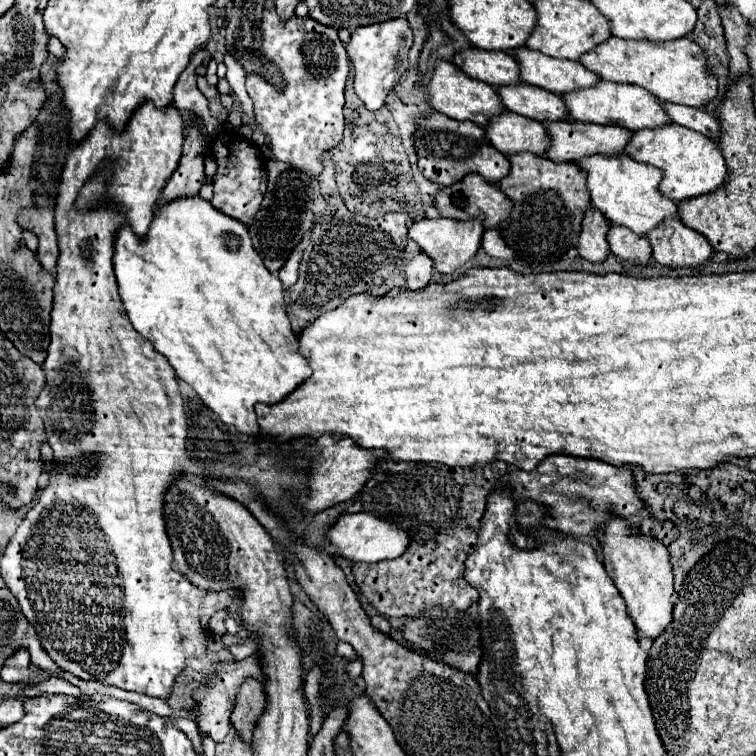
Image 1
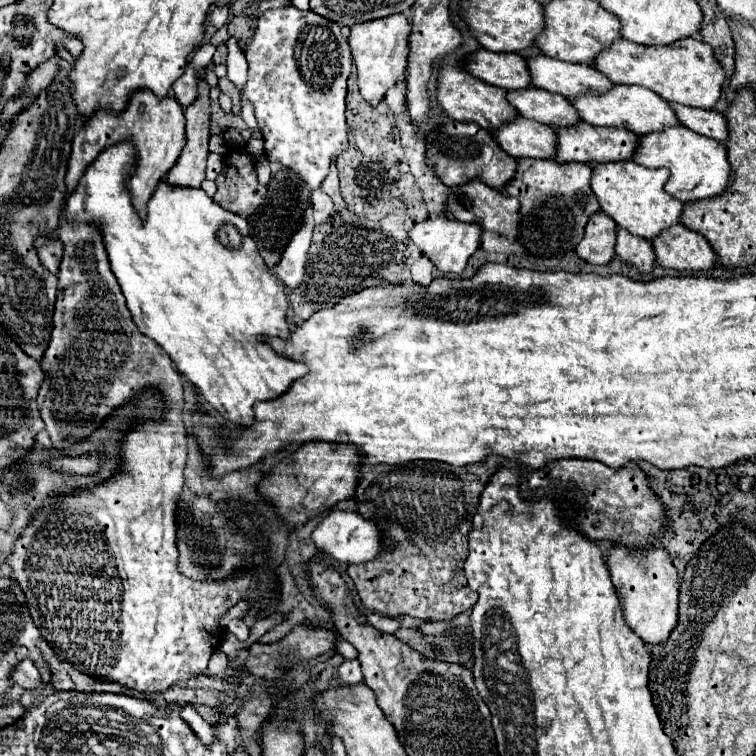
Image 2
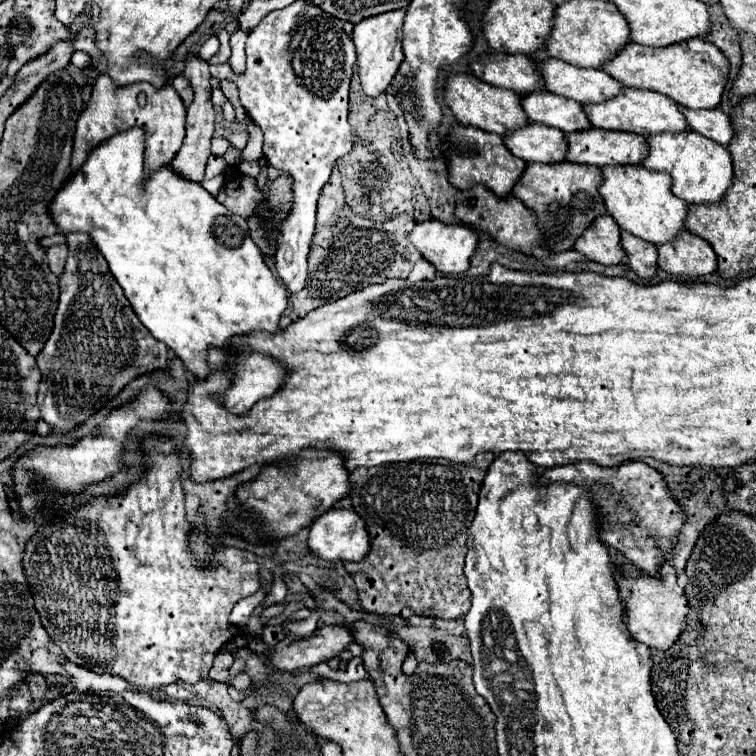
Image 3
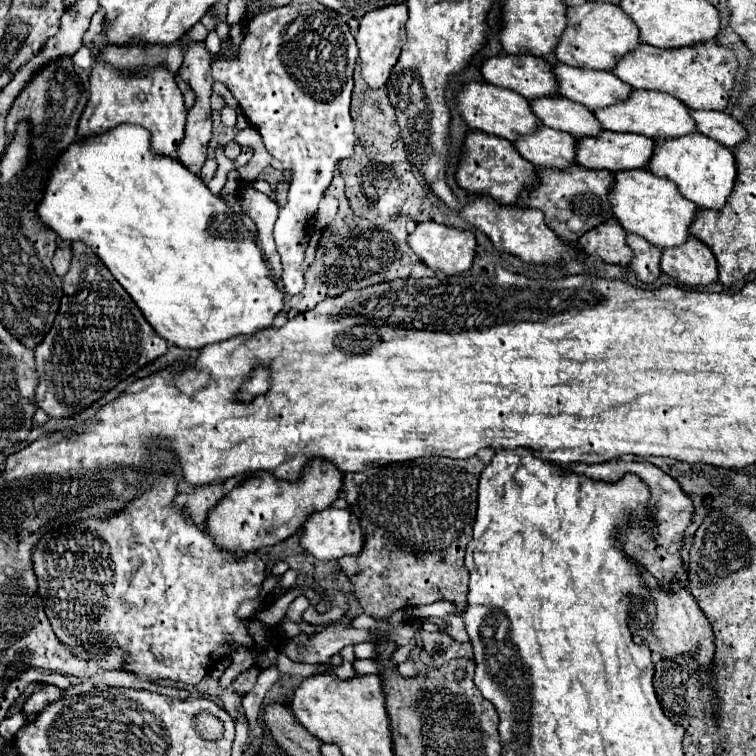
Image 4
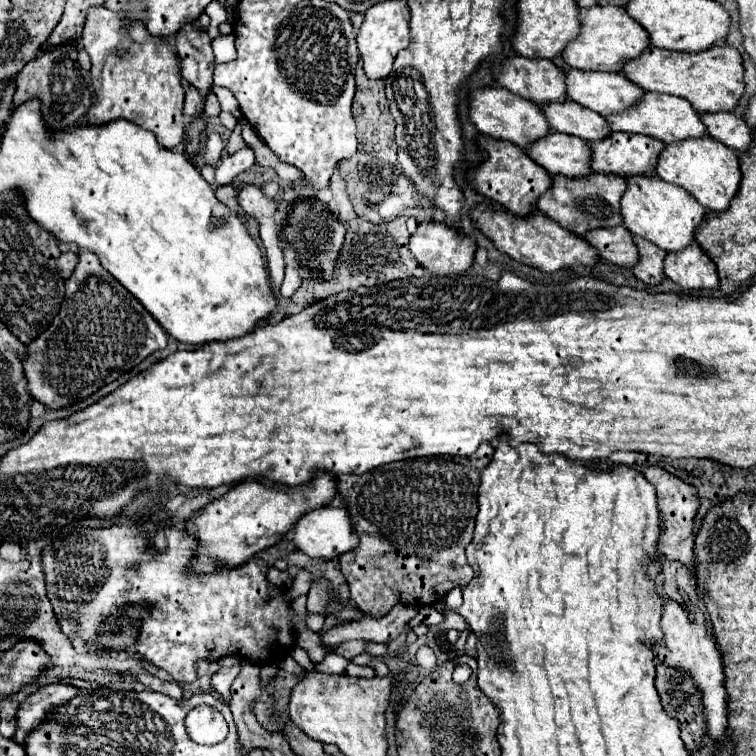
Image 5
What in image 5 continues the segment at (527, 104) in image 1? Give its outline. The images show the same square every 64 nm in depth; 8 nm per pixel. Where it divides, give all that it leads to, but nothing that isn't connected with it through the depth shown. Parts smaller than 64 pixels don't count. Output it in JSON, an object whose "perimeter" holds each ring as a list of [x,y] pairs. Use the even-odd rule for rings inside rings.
{"perimeter":[[[564,102],[564,104],[548,104],[542,106],[542,112],[546,112],[548,124],[552,130],[578,136],[588,142],[604,140],[612,134],[612,128],[606,124],[606,118],[576,104],[576,102]]]}

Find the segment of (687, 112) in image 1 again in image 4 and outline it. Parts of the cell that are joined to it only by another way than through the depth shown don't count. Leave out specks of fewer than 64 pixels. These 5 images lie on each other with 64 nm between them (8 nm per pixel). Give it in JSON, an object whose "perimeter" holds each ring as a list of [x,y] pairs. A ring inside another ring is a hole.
{"perimeter":[[[692,110],[692,118],[698,124],[698,130],[718,140],[720,144],[728,148],[736,148],[736,144],[746,140],[746,128],[742,122],[732,118],[728,112],[716,112],[716,110]]]}

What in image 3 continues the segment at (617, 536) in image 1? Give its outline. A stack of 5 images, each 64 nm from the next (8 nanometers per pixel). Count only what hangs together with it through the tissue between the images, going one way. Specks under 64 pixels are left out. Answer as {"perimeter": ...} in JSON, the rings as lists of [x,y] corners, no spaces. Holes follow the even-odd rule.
{"perimeter":[[[666,564],[660,572],[662,580],[656,580],[652,576],[628,580],[622,576],[622,572],[616,578],[618,584],[622,582],[622,590],[630,592],[630,598],[626,600],[626,626],[632,638],[642,644],[648,644],[654,650],[668,650],[680,640],[684,628],[688,628],[690,604],[684,596],[684,588],[680,588],[676,582],[676,568],[672,564]]]}

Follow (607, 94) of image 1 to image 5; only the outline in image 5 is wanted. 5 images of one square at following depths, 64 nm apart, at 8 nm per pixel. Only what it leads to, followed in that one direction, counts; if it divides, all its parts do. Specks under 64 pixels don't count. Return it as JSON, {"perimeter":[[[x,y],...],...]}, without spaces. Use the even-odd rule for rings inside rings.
{"perimeter":[[[646,92],[642,102],[636,108],[630,108],[630,110],[626,110],[622,114],[612,114],[606,120],[608,120],[608,124],[610,124],[610,128],[614,132],[644,134],[644,136],[652,136],[656,140],[662,140],[666,144],[706,136],[706,126],[700,120],[700,114],[692,108],[692,104],[688,100],[684,100],[684,98],[676,98],[676,96],[670,96],[670,94]]]}

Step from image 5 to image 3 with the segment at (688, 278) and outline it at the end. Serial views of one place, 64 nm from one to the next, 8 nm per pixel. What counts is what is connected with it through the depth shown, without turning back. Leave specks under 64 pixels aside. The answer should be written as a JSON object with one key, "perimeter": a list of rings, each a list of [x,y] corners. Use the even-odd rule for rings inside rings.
{"perimeter":[[[684,230],[672,244],[658,246],[658,266],[676,278],[700,280],[716,272],[716,254],[706,240]]]}

